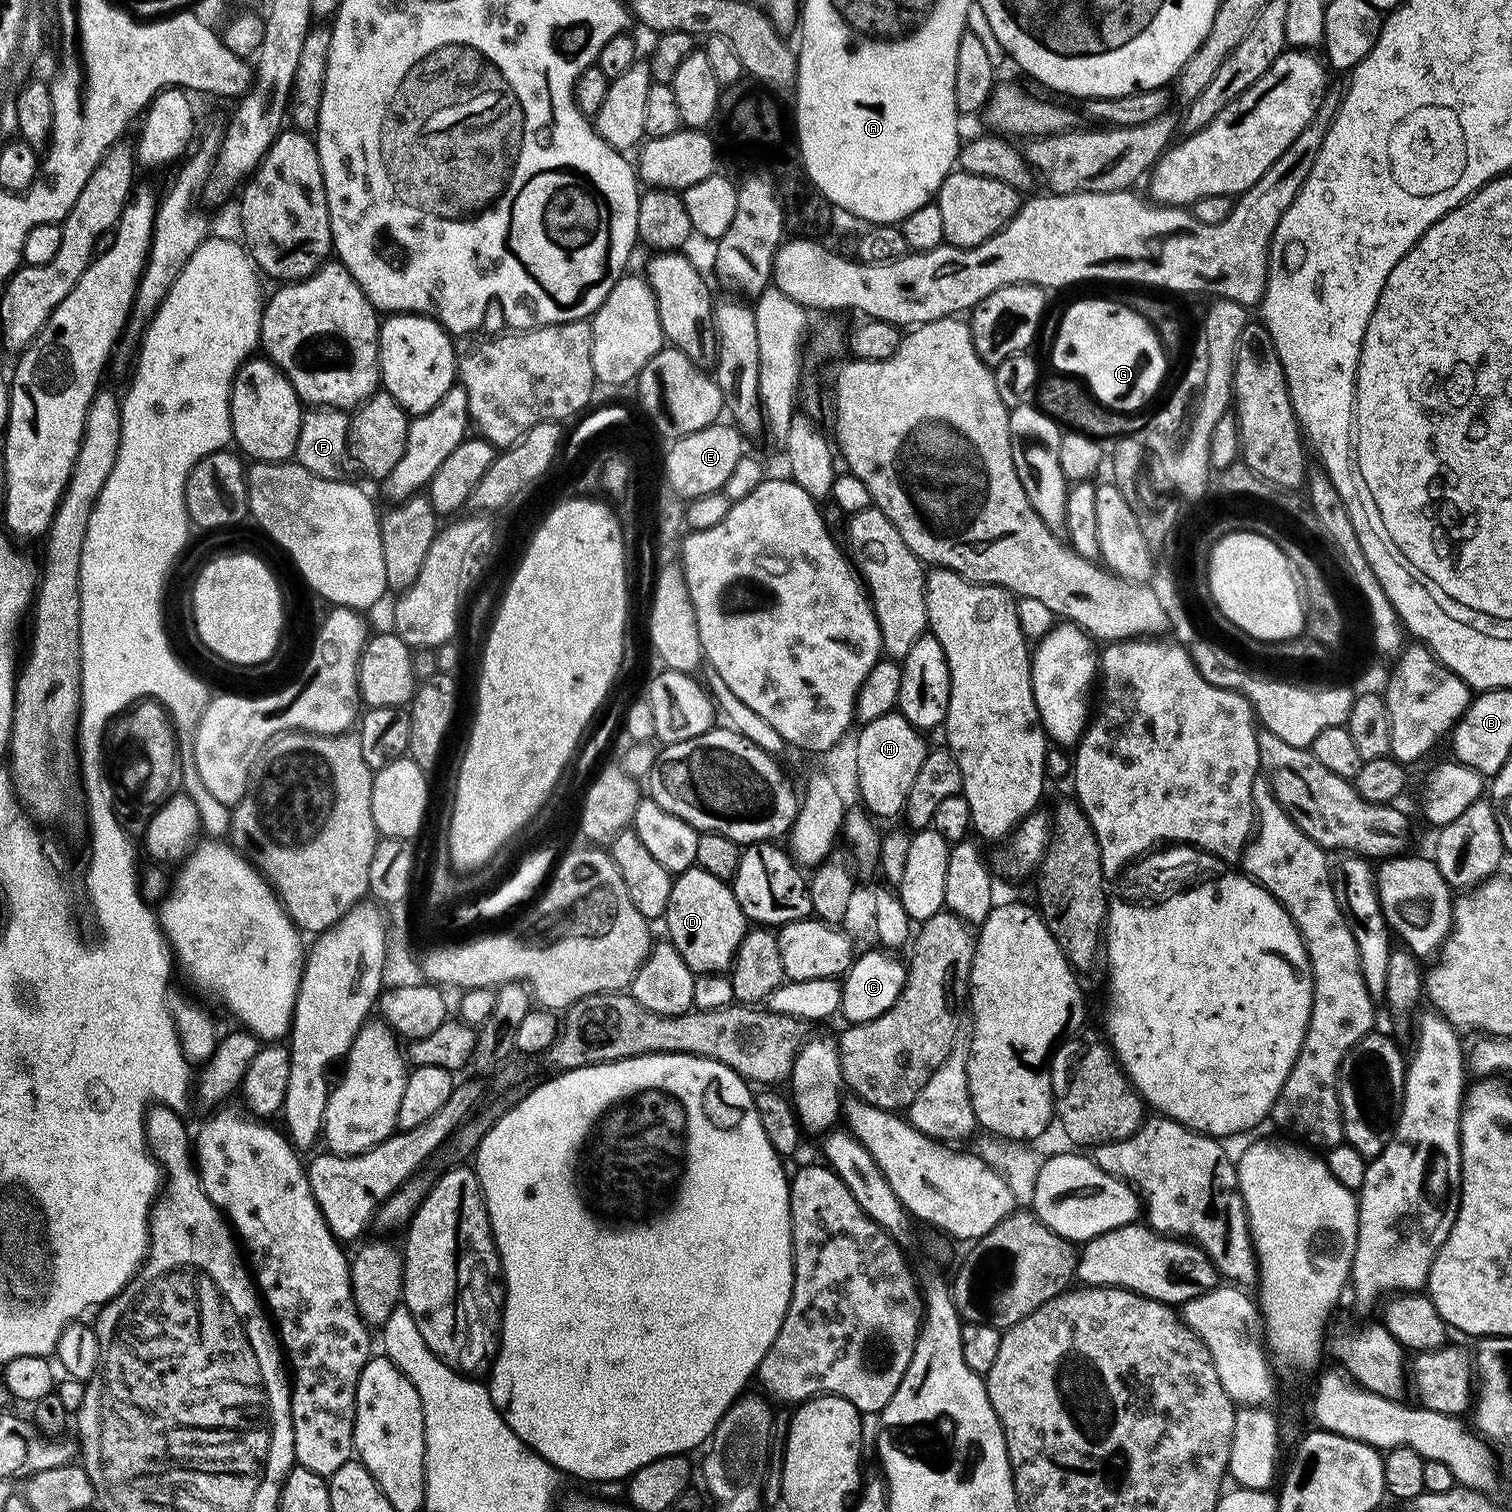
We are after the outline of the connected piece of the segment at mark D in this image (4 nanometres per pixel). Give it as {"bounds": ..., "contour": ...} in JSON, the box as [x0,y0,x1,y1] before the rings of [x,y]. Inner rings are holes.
{"bounds":[662,867,750,974],"contour":[[[691,867],[679,873],[672,881],[670,902],[664,911],[662,924],[668,927],[667,939],[682,954],[682,962],[690,966],[693,974],[720,974],[731,969],[736,951],[745,934],[748,933],[750,922],[742,914],[742,906],[738,906],[738,898],[734,898],[731,887],[725,881],[714,878],[714,874],[706,874],[706,870]]]}

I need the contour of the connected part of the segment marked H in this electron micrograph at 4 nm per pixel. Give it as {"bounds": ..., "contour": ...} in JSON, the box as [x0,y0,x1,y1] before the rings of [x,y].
{"bounds":[857,710,930,817],"contour":[[[893,710],[880,718],[865,723],[857,735],[858,742],[858,786],[863,807],[873,817],[896,816],[905,811],[910,786],[922,770],[922,762],[930,750],[923,740],[921,729]]]}

